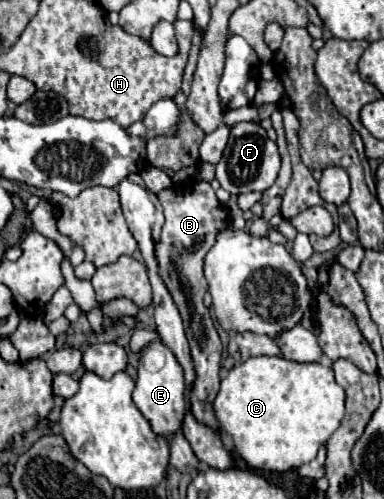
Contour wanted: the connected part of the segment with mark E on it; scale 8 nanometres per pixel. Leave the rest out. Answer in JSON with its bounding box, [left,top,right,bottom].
[134,344,186,438]

